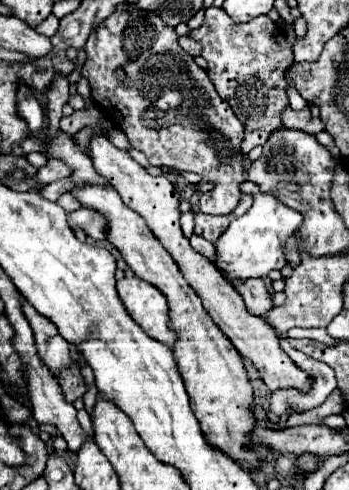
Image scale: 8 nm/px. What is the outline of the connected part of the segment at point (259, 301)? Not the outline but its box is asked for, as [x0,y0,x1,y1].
[235,279,273,319]

